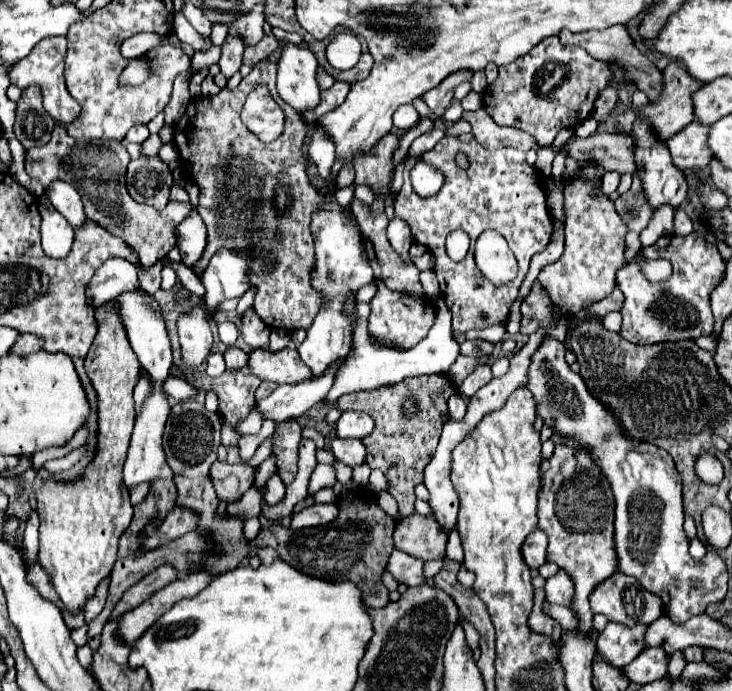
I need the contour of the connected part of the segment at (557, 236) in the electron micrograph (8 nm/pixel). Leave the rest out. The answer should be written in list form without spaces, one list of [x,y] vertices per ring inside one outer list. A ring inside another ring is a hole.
[[[553,218],[553,234],[551,234],[551,240],[549,240],[547,248],[531,258],[531,268],[527,272],[527,292],[531,290],[531,284],[535,282],[537,274],[541,272],[541,268],[551,264],[551,262],[555,262],[555,260],[559,260],[559,256],[563,254],[563,240],[565,240],[563,222]]]

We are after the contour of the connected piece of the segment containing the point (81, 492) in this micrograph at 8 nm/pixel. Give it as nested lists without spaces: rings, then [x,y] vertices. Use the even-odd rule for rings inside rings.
[[[107,302],[95,308],[95,318],[99,322],[99,332],[85,358],[85,368],[99,396],[97,456],[79,482],[45,482],[45,486],[37,492],[37,512],[41,518],[39,564],[49,574],[59,600],[69,612],[81,612],[99,582],[111,574],[117,560],[119,538],[133,518],[129,490],[123,486],[121,472],[135,424],[133,388],[139,382],[141,364],[131,350],[117,306]]]

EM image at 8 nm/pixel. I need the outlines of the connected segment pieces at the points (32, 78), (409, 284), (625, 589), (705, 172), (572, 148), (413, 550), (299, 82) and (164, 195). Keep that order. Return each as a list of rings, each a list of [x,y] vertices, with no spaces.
[[[49,36],[47,40],[41,40],[29,56],[25,56],[23,60],[19,60],[19,64],[13,64],[9,68],[9,80],[11,84],[19,86],[19,88],[29,88],[29,86],[39,86],[43,92],[43,106],[50,116],[55,120],[61,120],[63,124],[69,124],[71,120],[75,120],[81,112],[79,104],[69,96],[67,88],[65,88],[65,78],[63,78],[63,60],[65,60],[65,52],[67,52],[67,36]]]
[[[353,200],[351,202],[351,210],[361,226],[361,232],[363,232],[363,240],[365,240],[365,250],[367,250],[367,256],[369,256],[369,262],[371,262],[371,268],[375,272],[375,278],[383,280],[391,290],[397,290],[397,292],[411,292],[411,296],[425,296],[423,292],[423,286],[419,282],[419,268],[417,266],[407,266],[403,264],[401,256],[393,250],[393,246],[389,244],[387,240],[387,216],[385,214],[371,214],[369,208],[361,202],[361,200]]]
[[[615,572],[607,580],[603,580],[603,584],[599,584],[595,592],[591,592],[589,602],[595,614],[605,614],[611,622],[621,622],[625,626],[635,626],[639,622],[651,624],[663,614],[663,602],[659,600],[659,596],[647,592],[635,576],[627,576],[623,572]]]
[[[693,120],[679,134],[667,140],[667,148],[671,158],[679,170],[695,170],[709,180],[709,160],[711,152],[707,152],[707,124],[699,124]]]
[[[597,132],[589,138],[571,138],[565,148],[575,160],[595,160],[603,170],[615,170],[619,174],[637,174],[631,140],[627,136]]]
[[[411,514],[401,520],[393,534],[395,548],[421,560],[435,560],[445,556],[447,534],[439,532],[433,516]]]
[[[281,40],[281,58],[277,64],[277,92],[297,112],[319,104],[319,86],[315,80],[317,56],[289,40]]]
[[[141,156],[129,164],[127,190],[135,202],[163,210],[169,202],[171,186],[171,168],[159,156]]]

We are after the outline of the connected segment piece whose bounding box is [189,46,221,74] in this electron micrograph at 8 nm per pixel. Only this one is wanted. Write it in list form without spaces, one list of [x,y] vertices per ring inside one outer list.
[[[213,46],[209,52],[195,52],[195,56],[193,56],[193,64],[191,64],[191,68],[189,68],[189,74],[191,72],[197,72],[197,70],[201,70],[201,68],[205,68],[205,66],[213,66],[213,64],[217,64],[219,62],[219,56],[221,56],[221,46]]]

